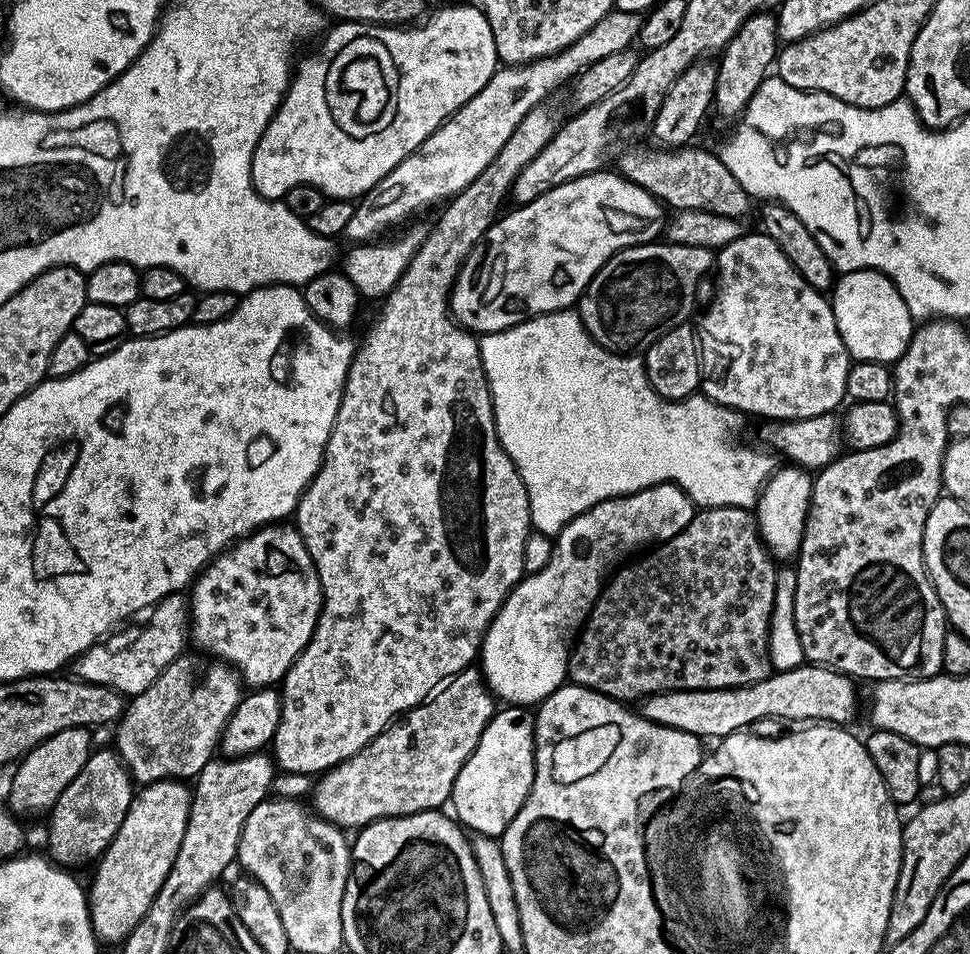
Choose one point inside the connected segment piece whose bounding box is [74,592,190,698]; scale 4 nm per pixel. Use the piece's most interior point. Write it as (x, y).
(128, 659)

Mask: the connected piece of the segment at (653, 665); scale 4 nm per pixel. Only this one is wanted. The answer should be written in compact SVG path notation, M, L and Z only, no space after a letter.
M734 506L700 508L677 536L657 543L649 552L652 552L649 556L641 555L636 558L641 558L641 560L633 559L631 562L625 563L611 577L613 580L609 579L603 585L600 596L593 604L592 611L589 612L588 619L584 622L584 627L580 629L569 651L567 679L573 684L582 685L583 688L601 692L612 700L632 702L628 700L638 699L637 701L639 701L641 698L655 696L658 692L740 688L743 684L753 684L772 675L774 669L768 657L768 619L772 616L772 607L774 606L774 582L778 568L777 565L772 565L774 557L765 548L764 541L760 538L755 515L749 509L735 508Z

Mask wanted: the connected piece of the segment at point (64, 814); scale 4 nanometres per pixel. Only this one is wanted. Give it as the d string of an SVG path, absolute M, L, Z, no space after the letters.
M97 747L93 751L86 766L78 770L78 778L74 778L74 782L70 782L66 790L62 790L58 802L47 813L47 855L57 865L72 866L68 864L80 864L83 860L95 861L103 856L118 834L118 826L122 826L130 810L134 781L124 767L119 752L108 748Z

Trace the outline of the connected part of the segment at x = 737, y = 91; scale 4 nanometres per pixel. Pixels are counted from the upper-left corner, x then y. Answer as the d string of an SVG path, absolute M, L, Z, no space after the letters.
M771 11L755 12L742 22L740 29L730 38L728 45L719 53L716 69L715 111L724 116L739 117L750 97L756 93L758 86L768 79L770 69L778 60L778 37L776 35L776 17Z

